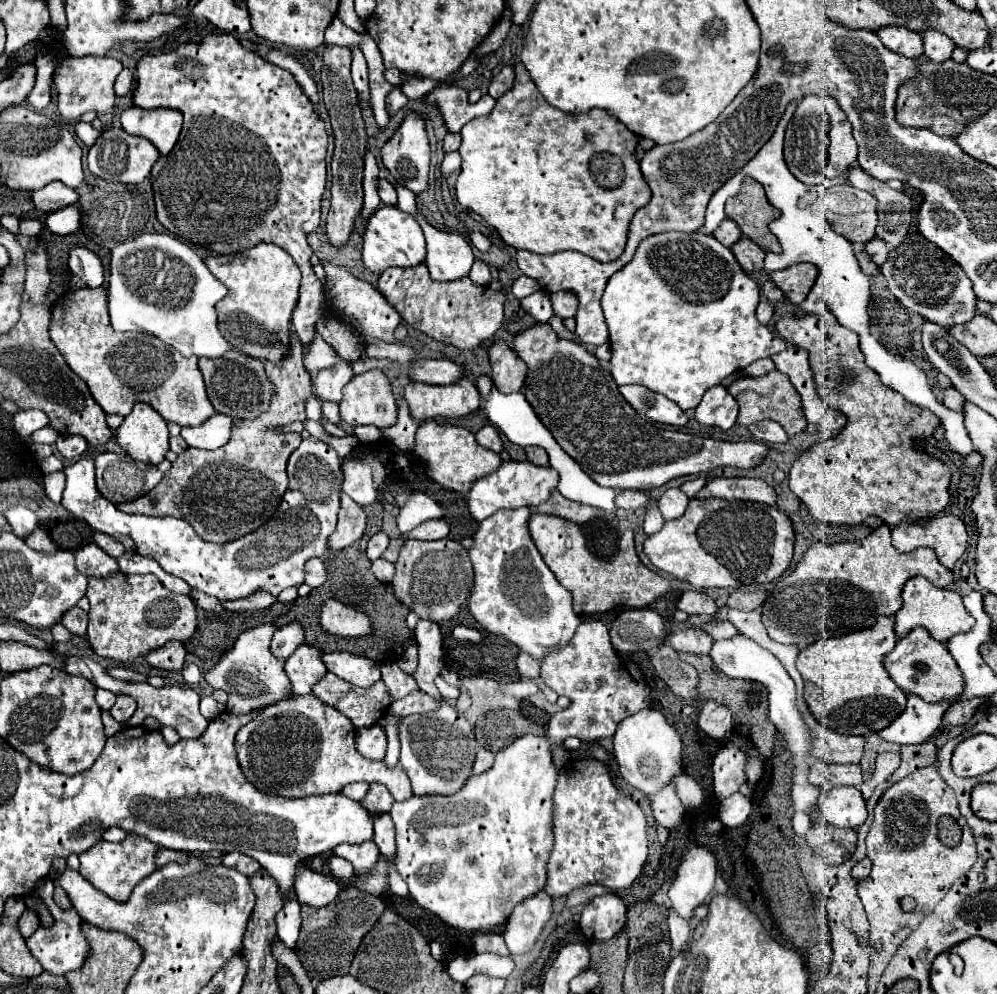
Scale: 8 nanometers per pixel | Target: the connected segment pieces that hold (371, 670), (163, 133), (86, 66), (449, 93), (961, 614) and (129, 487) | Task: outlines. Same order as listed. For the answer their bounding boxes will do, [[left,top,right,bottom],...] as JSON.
[[323,652,381,686],[121,106,183,154],[53,56,123,120],[429,84,495,132],[895,576,975,642],[95,452,163,504]]

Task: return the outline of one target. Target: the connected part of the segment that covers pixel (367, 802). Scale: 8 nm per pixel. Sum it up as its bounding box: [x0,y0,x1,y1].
[361,784,393,814]

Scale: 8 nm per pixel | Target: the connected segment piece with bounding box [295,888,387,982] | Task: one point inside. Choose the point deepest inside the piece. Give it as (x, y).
(330, 936)

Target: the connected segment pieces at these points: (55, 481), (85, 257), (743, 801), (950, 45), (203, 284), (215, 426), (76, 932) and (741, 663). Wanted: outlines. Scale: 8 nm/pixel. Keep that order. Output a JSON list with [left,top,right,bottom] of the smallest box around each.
[[43,470,65,502],[69,246,103,288],[719,792,751,826],[921,30,955,62],[107,232,231,358],[181,416,231,450],[27,878,87,976],[711,636,813,774]]

